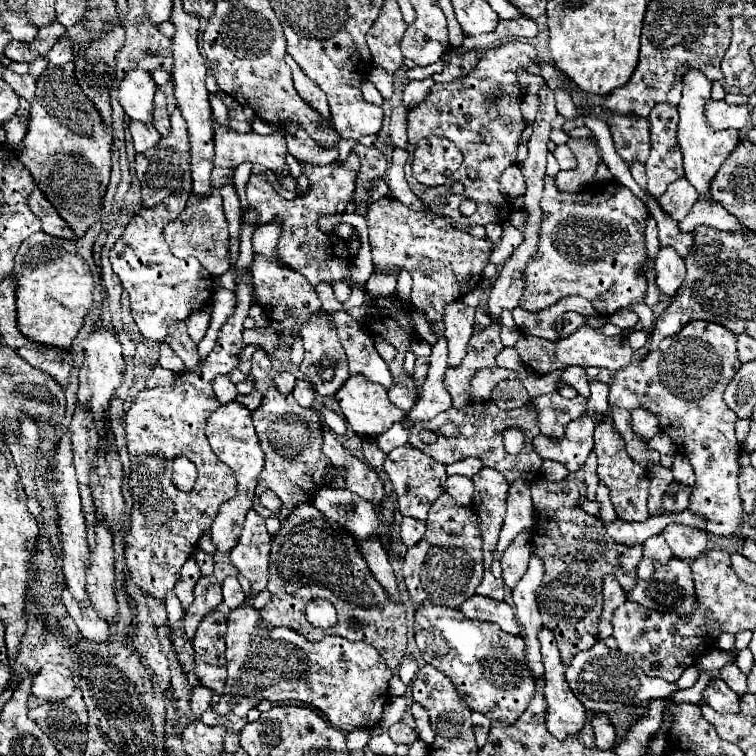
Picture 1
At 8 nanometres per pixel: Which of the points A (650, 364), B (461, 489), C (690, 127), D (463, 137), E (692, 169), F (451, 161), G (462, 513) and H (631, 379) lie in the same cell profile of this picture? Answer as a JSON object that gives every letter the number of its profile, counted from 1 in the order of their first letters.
{"A":1,"B":2,"C":3,"D":4,"E":3,"F":5,"G":6,"H":1}

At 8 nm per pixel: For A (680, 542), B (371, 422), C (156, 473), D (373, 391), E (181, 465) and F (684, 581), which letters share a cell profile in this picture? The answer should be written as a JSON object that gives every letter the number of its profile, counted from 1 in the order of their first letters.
{"A":1,"B":2,"C":3,"D":2,"E":4,"F":5}

